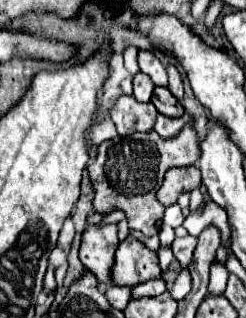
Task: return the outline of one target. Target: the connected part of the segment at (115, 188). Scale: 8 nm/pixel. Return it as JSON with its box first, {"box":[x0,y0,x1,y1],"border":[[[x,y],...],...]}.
{"box":[88,119,200,235],"border":[[[192,119],[182,127],[182,131],[172,139],[160,139],[158,133],[134,133],[130,137],[114,137],[110,141],[104,141],[96,149],[94,161],[88,165],[90,181],[94,187],[94,209],[98,213],[108,213],[112,209],[122,209],[126,213],[128,225],[134,231],[140,231],[144,235],[158,235],[162,217],[164,217],[164,205],[156,199],[156,193],[162,185],[164,173],[172,167],[184,167],[194,165],[200,157],[198,149],[198,135],[194,129]]]}

